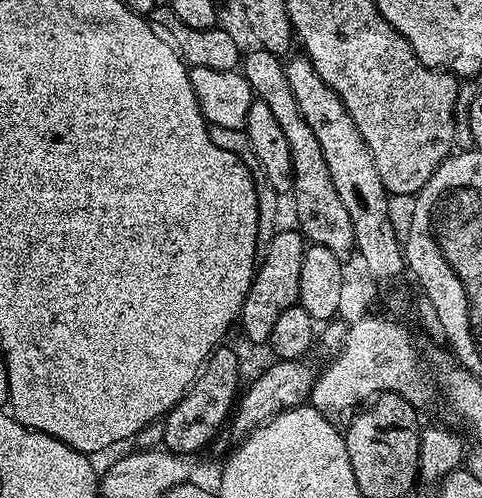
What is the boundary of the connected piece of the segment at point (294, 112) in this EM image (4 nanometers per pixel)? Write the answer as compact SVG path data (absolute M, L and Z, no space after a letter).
M262 47L254 48L242 54L241 72L252 94L273 110L281 132L289 142L289 155L293 155L293 187L289 200L295 204L295 217L299 220L297 228L310 244L326 247L328 251L333 251L333 255L346 258L355 249L353 219L349 219L349 211L345 211L345 203L341 203L341 195L337 195L337 187L333 187L321 143L317 143L309 123L305 123L305 115L301 115L301 107L297 107L293 87L289 87L289 79L285 79L280 54Z

